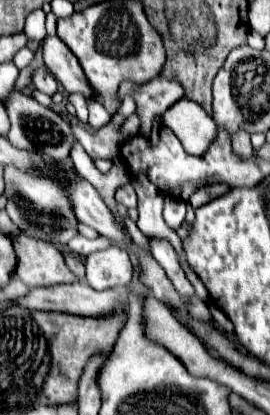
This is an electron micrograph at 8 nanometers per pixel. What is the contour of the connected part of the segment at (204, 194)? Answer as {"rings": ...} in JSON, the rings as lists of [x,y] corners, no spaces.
{"rings":[[[218,183],[218,185],[204,185],[204,187],[200,187],[190,199],[188,199],[188,213],[186,213],[186,221],[188,223],[194,223],[194,211],[198,209],[198,207],[202,207],[204,203],[210,203],[212,199],[218,199],[220,195],[226,195],[228,193],[228,185],[222,185],[222,183]]]}

